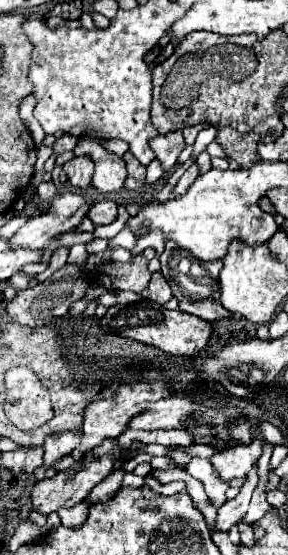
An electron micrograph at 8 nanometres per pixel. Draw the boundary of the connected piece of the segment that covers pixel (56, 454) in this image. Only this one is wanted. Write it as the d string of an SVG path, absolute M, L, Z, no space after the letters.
M81 428L73 430L73 434L53 434L45 440L43 448L45 448L45 464L51 466L55 460L59 460L65 454L71 454L73 448L79 444L81 440Z

